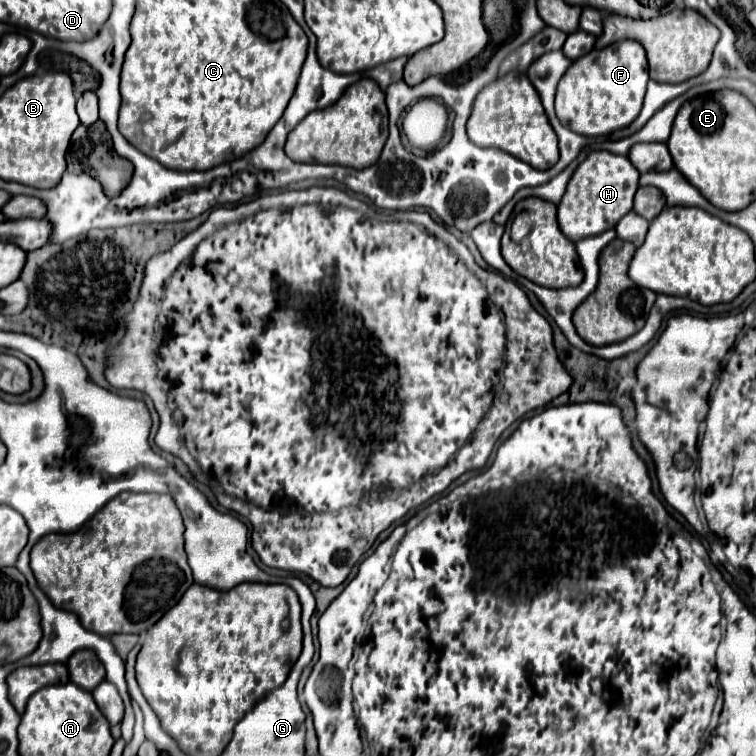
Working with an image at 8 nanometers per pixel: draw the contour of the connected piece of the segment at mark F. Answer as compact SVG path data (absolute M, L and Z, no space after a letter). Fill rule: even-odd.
M617 41L605 49L593 49L571 63L569 73L561 77L555 97L559 121L581 135L607 135L631 125L641 111L649 81L645 49L637 41Z

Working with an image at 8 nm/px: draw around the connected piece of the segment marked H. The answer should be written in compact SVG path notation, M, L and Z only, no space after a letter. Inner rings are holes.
M593 151L573 173L567 191L559 203L557 219L559 227L577 243L585 237L599 235L607 229L613 229L623 215L633 209L633 195L639 187L639 171L631 165L625 155L613 155L609 151Z

